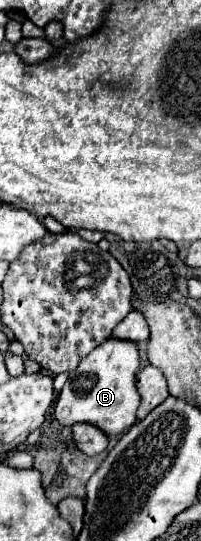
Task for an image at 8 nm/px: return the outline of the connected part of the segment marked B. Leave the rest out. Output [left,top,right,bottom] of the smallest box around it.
[55,339,139,435]

